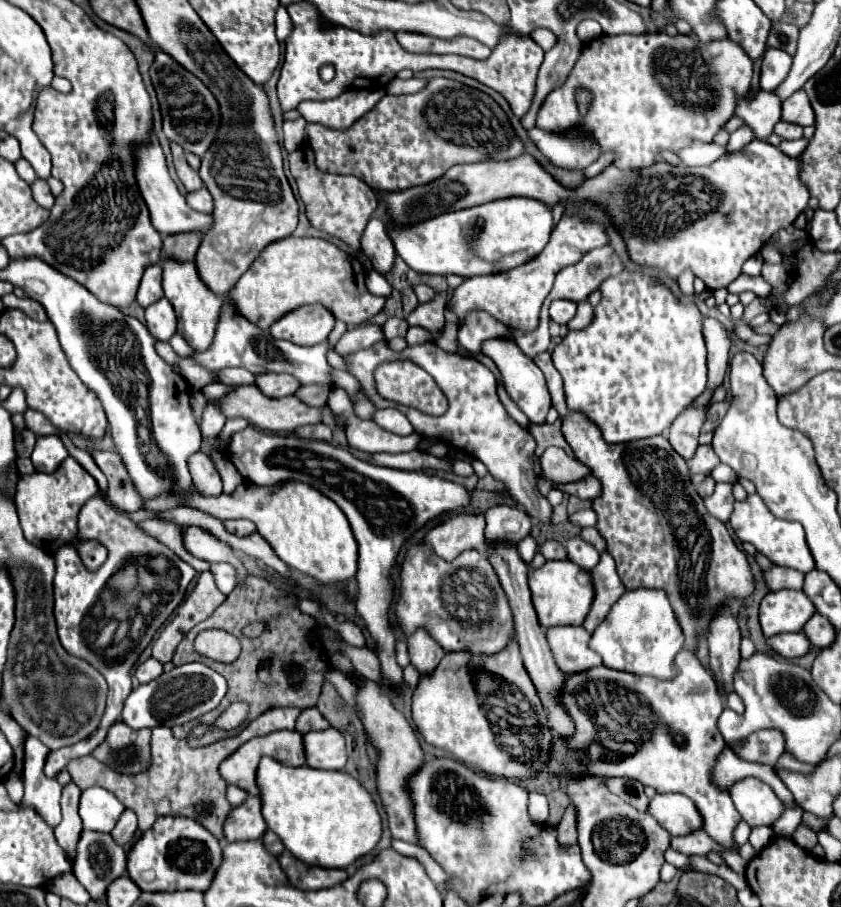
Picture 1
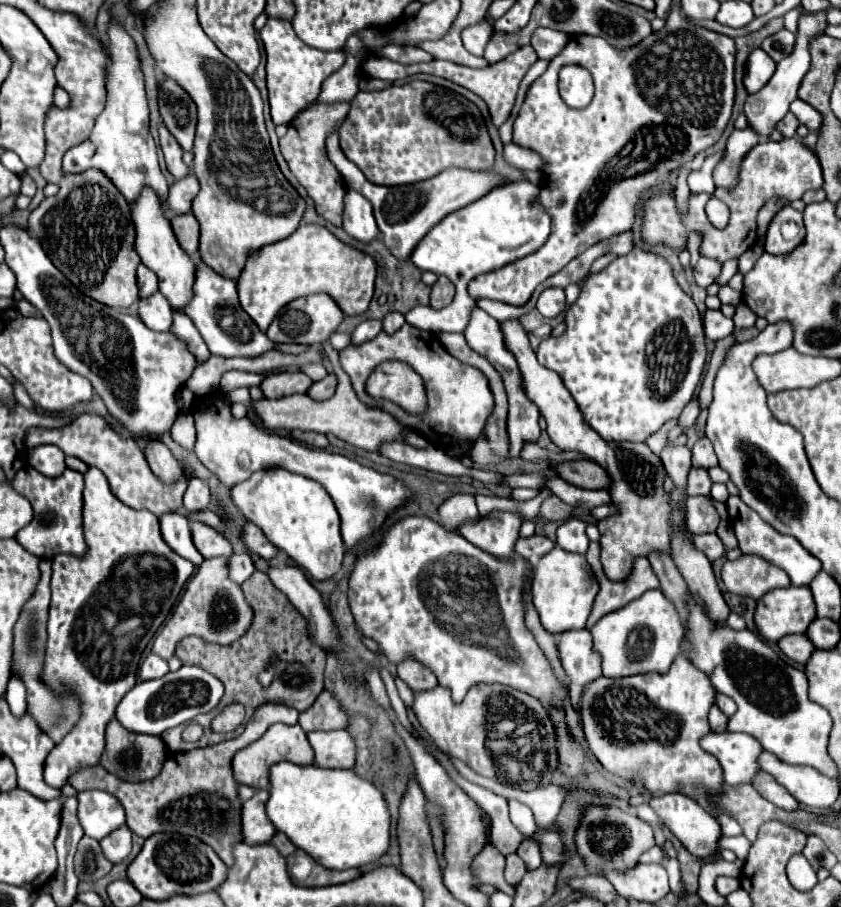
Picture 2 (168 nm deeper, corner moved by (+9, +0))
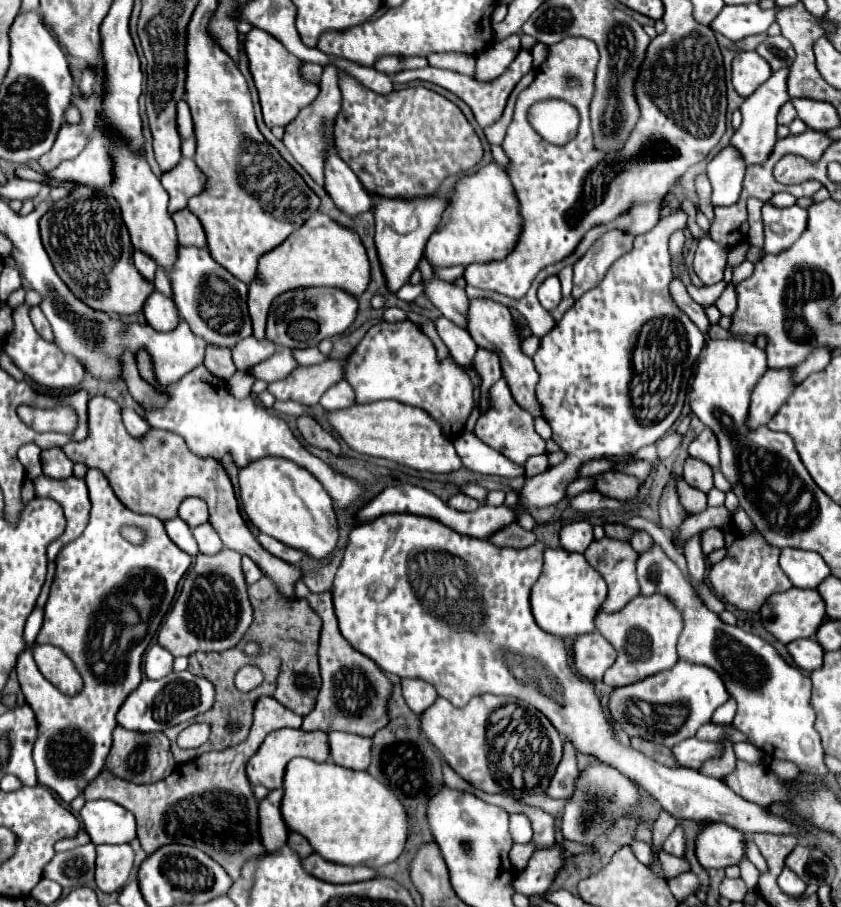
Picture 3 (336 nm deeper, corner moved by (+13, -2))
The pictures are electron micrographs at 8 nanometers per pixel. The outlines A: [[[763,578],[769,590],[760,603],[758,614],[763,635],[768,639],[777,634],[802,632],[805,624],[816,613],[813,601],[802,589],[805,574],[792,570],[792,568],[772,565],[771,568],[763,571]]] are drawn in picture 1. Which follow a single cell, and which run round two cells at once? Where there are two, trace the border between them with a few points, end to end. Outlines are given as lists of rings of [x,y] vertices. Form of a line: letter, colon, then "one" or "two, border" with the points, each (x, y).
A: two, border (801, 589), (782, 588), (769, 591)

